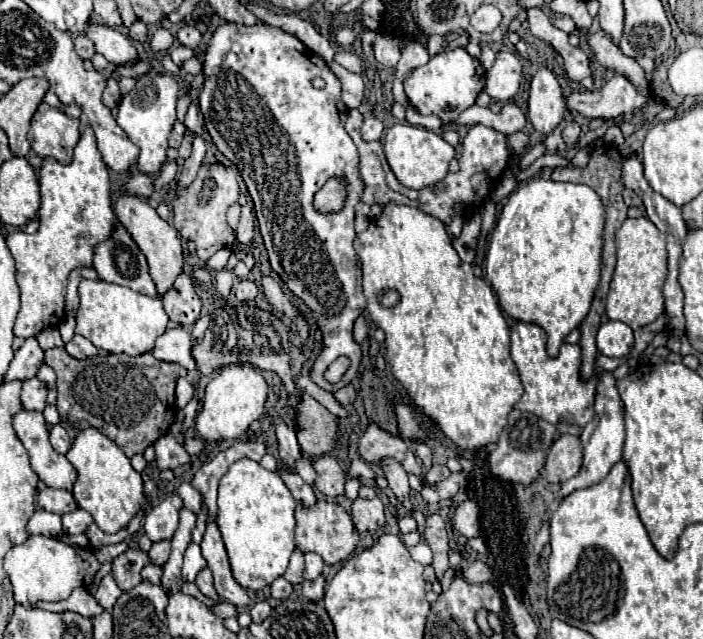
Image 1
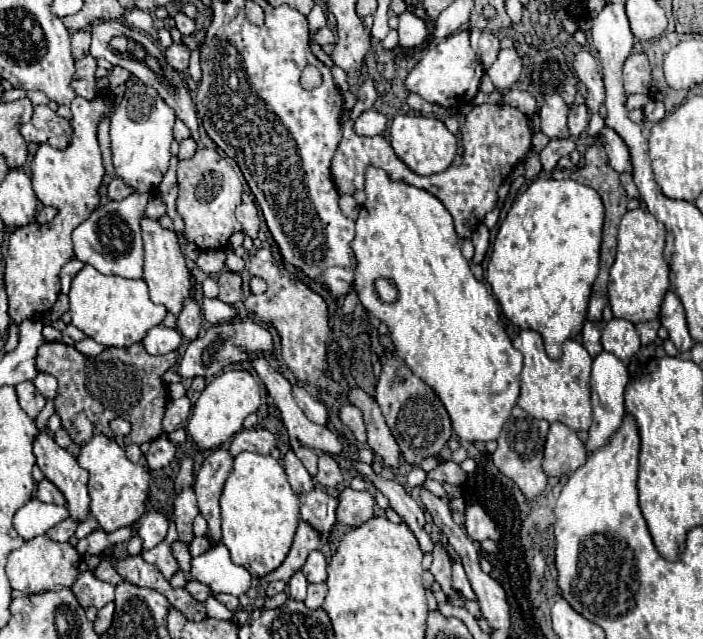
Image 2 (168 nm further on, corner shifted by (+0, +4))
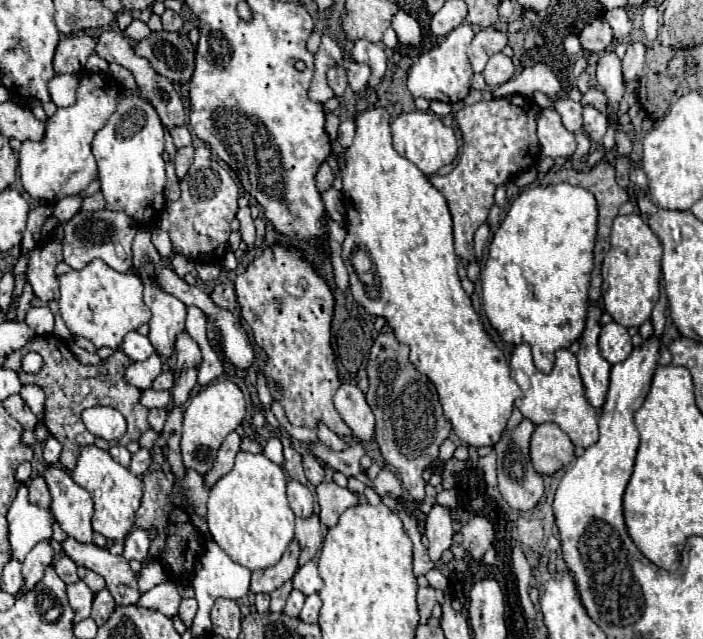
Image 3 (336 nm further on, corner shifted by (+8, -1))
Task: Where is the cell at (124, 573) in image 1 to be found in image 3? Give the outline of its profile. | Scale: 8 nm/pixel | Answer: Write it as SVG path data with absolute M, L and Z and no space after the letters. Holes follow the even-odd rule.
M79 568L77 574L79 574L79 578L81 578L93 592L101 592L101 590L105 588L105 580L103 580L99 574L95 574L95 572L87 570L87 568Z

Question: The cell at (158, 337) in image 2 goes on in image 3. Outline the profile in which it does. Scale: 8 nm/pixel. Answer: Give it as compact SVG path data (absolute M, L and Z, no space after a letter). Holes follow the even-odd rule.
M129 332L125 338L123 338L123 344L121 344L121 350L135 362L143 362L147 360L155 348L151 344L151 340L139 332Z

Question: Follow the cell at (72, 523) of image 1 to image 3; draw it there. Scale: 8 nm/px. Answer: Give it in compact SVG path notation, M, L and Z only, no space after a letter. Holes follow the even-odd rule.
M41 540L33 546L23 562L23 578L25 578L25 592L31 590L41 578L45 566L51 566L55 558L55 550L51 548L51 540Z

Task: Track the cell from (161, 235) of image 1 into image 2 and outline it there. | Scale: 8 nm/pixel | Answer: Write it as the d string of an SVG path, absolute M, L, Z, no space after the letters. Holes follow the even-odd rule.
M149 217L141 219L141 229L143 229L143 243L145 243L145 267L143 267L145 275L143 275L143 279L149 285L151 301L165 305L167 311L177 317L181 313L183 301L185 301L185 297L189 297L189 289L191 289L189 269L185 265L185 257L181 253L179 239L173 231L163 229L159 225L159 221L153 221Z

